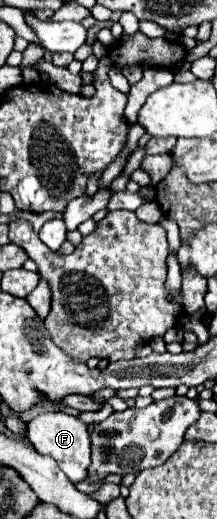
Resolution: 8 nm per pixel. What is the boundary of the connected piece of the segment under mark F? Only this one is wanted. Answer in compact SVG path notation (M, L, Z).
M45 412L35 416L29 424L27 424L29 432L27 432L27 440L35 446L37 452L41 452L43 456L51 456L59 468L67 474L67 478L71 482L81 482L87 478L89 474L89 460L91 460L91 442L89 442L89 432L87 426L83 422L79 422L75 416L63 414L63 412Z

